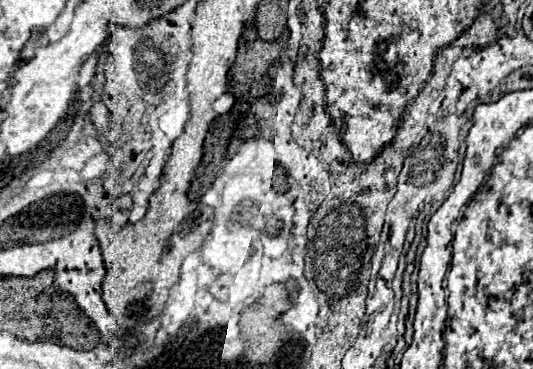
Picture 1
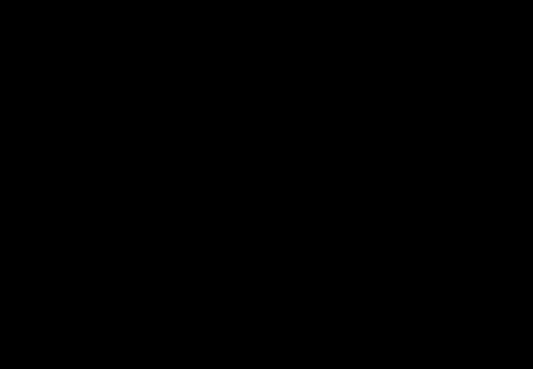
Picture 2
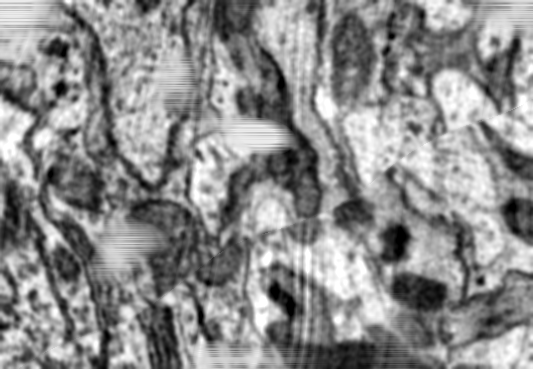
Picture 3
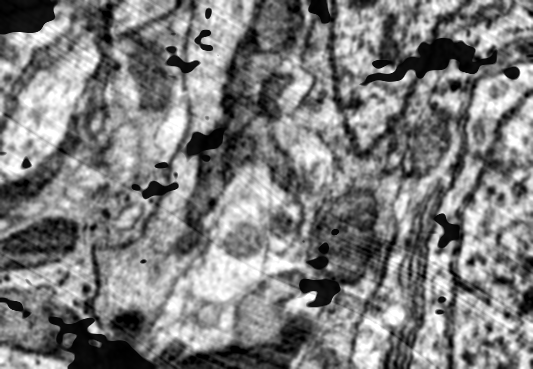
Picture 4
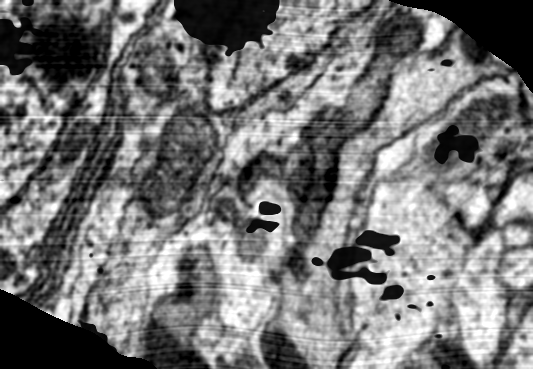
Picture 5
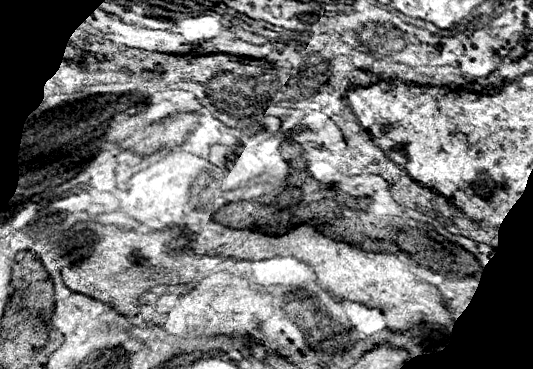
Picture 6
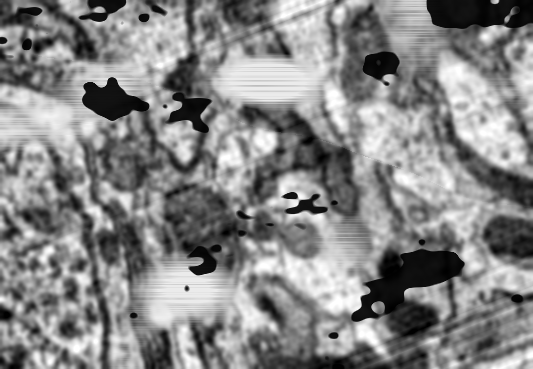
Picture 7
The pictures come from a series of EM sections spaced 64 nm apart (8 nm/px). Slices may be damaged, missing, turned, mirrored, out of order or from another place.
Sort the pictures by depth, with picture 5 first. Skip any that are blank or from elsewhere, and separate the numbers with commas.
5, 3, 7, 6, 4, 1

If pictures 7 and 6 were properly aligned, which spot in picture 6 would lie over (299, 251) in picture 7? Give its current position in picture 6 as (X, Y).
(195, 179)

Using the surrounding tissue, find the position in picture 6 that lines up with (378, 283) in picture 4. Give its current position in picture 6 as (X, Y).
(226, 55)

